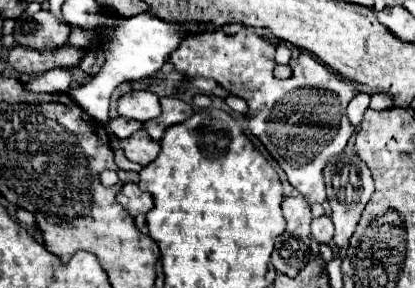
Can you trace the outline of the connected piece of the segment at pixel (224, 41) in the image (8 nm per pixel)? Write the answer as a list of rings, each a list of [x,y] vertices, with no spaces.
[[[214,29],[212,33],[204,31],[204,33],[188,35],[182,41],[182,45],[170,55],[170,61],[186,77],[214,79],[230,95],[242,97],[248,103],[248,119],[250,119],[252,135],[258,137],[262,141],[262,145],[266,147],[266,151],[280,163],[280,167],[284,169],[284,173],[288,177],[288,183],[294,189],[298,189],[310,205],[326,201],[322,171],[324,171],[326,163],[330,161],[330,157],[340,153],[346,147],[348,139],[354,133],[354,125],[350,125],[348,117],[346,117],[346,105],[352,101],[352,95],[354,95],[350,81],[340,79],[324,63],[320,63],[314,55],[310,55],[306,51],[302,51],[296,59],[292,59],[292,77],[280,81],[272,75],[274,45],[246,29],[238,31],[236,35],[226,35],[222,29]]]

